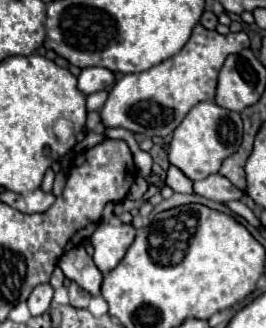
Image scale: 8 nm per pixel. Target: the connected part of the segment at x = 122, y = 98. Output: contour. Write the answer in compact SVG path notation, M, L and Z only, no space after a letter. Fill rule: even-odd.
M201 24L193 28L189 42L181 48L179 54L163 60L161 64L137 72L125 74L109 90L109 98L101 108L101 124L105 128L125 128L141 136L169 136L181 124L185 114L203 100L215 98L217 74L225 58L237 50L249 48L249 36L245 32L221 36L215 30L207 30Z

